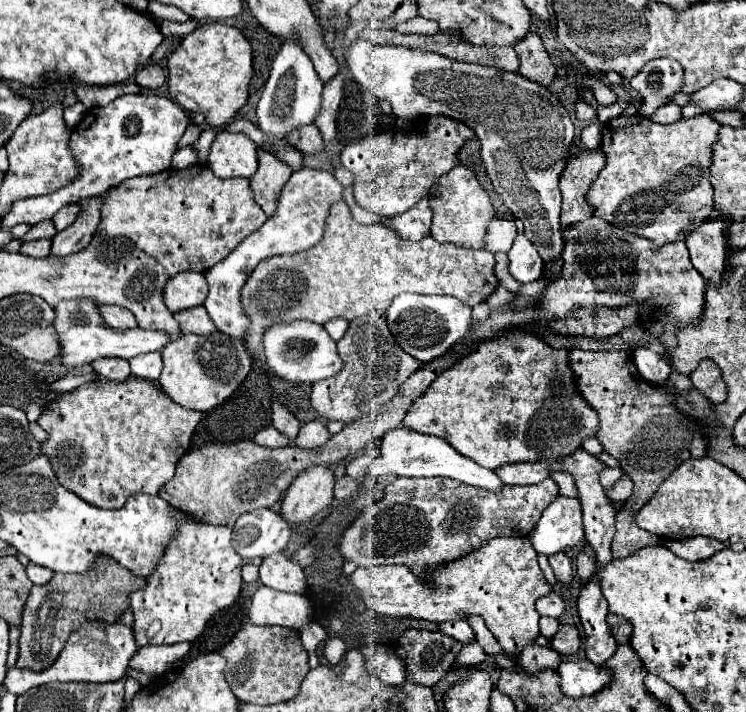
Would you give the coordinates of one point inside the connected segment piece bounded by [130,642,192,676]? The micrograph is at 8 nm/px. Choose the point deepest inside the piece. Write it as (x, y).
(151, 659)

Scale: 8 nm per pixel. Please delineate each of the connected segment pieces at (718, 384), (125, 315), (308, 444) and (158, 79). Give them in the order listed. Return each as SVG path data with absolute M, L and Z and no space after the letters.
M702 360L700 366L690 374L694 388L698 388L710 402L722 404L728 398L728 386L722 378L720 368L712 360Z
M100 306L100 314L102 314L104 322L110 328L116 328L116 330L136 328L134 314L130 310L126 310L126 308L120 308L120 306Z
M314 420L314 422L306 422L306 424L300 426L296 446L298 448L318 448L318 446L326 444L328 438L330 438L330 434L328 434L324 422Z
M148 64L136 72L136 84L142 88L148 88L148 90L160 88L164 84L164 80L166 80L164 70L158 64Z

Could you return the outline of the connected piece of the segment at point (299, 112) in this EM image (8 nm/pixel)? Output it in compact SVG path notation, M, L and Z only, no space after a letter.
M294 34L292 38L286 38L282 46L278 48L278 54L274 58L270 78L266 82L266 88L262 92L262 98L258 102L258 126L268 132L276 134L280 138L286 138L286 134L292 128L306 126L314 122L314 116L320 112L320 102L322 102L322 82L314 70L312 60L300 46L298 36Z

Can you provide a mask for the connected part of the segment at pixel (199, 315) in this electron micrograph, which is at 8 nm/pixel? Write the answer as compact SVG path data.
M204 306L182 310L182 312L174 314L174 318L178 320L182 334L200 334L202 336L202 334L216 332L216 326L210 320L210 316L208 316Z

